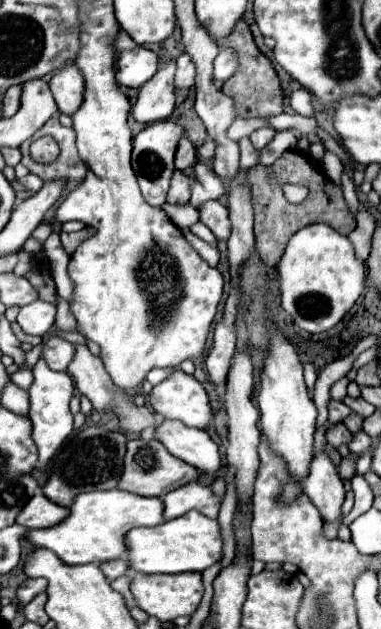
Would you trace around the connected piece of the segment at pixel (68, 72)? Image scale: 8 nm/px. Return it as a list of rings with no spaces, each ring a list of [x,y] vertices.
[[[69,63],[55,69],[51,73],[49,87],[61,113],[71,115],[73,111],[77,111],[83,99],[83,77],[75,65]]]

